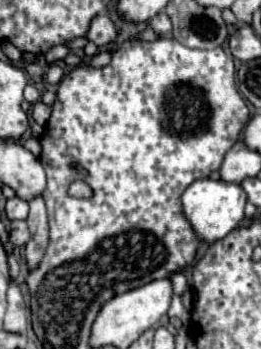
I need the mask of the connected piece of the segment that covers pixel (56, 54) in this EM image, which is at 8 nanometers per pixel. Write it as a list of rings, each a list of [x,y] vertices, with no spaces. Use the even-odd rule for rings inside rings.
[[[53,46],[47,54],[45,54],[45,60],[47,60],[47,64],[55,64],[57,60],[63,60],[65,56],[69,54],[69,48],[67,46]]]

